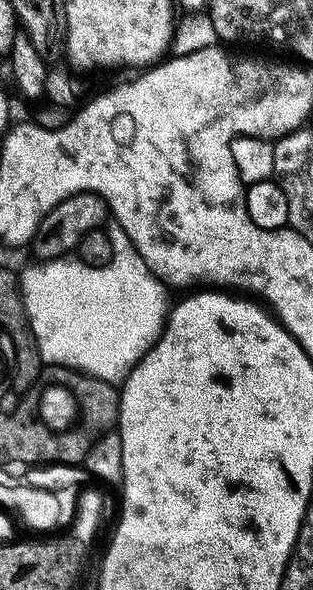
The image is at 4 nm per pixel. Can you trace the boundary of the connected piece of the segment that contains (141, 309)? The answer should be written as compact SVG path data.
M65 264L54 265L57 267L50 278L20 279L21 298L25 301L25 311L41 353L41 361L50 367L64 366L104 382L120 383L153 347L165 329L167 315L164 312L145 312L145 304L139 304L139 296L129 296L129 290L123 288L123 280L111 280L105 266L61 265Z

